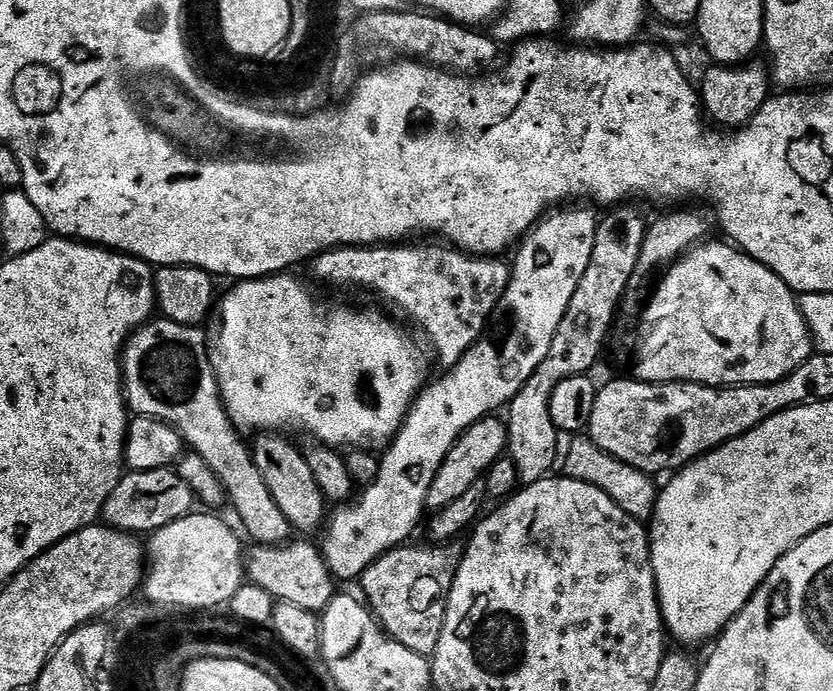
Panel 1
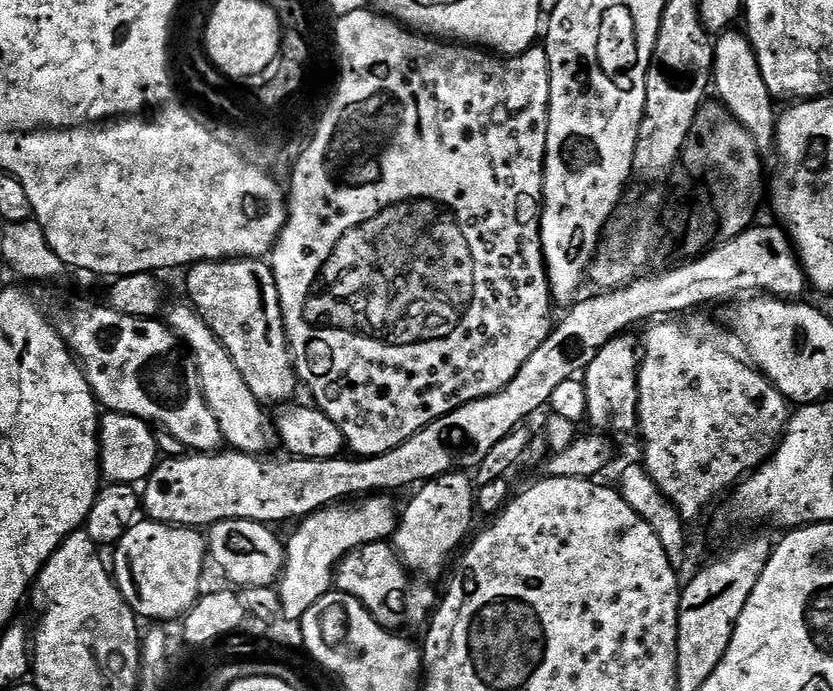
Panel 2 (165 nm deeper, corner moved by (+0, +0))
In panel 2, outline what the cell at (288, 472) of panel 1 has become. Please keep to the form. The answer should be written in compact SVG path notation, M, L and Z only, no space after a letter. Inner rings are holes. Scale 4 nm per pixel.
M191 303L176 304L167 309L166 323L182 343L187 347L191 357L196 361L196 369L200 375L200 385L214 414L218 418L218 426L223 443L229 449L245 452L251 456L263 457L272 447L277 447L278 437L276 425L271 415L267 416L265 405L258 398L254 398L250 386L246 386L246 378L242 378L238 366L234 366L234 358L222 346L220 339L206 326Z

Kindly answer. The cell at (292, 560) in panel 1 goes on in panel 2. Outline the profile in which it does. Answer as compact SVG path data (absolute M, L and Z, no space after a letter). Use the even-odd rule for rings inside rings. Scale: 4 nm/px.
M223 520L211 525L206 532L211 563L216 563L225 578L232 584L240 584L241 589L275 585L284 570L286 548L272 532L275 531L269 525L253 520Z

